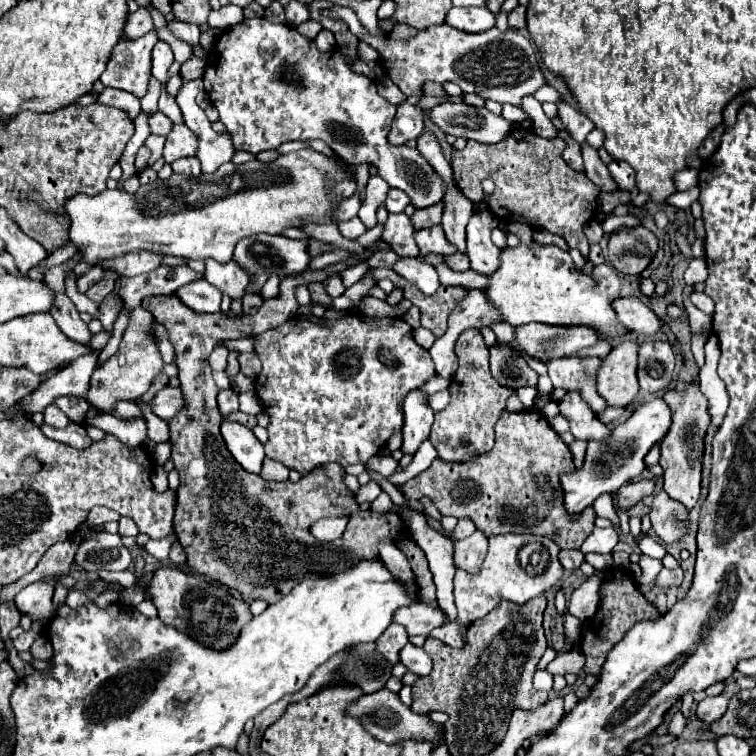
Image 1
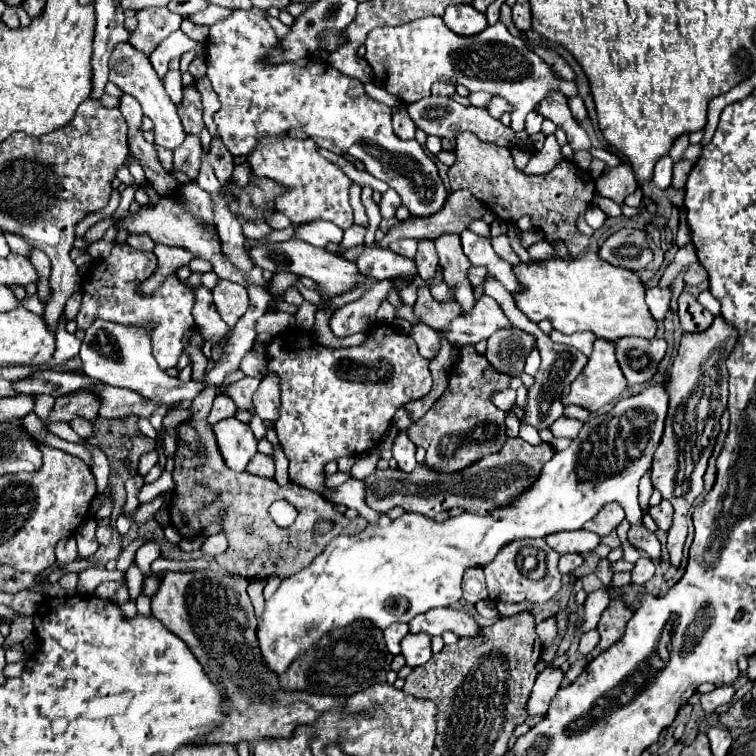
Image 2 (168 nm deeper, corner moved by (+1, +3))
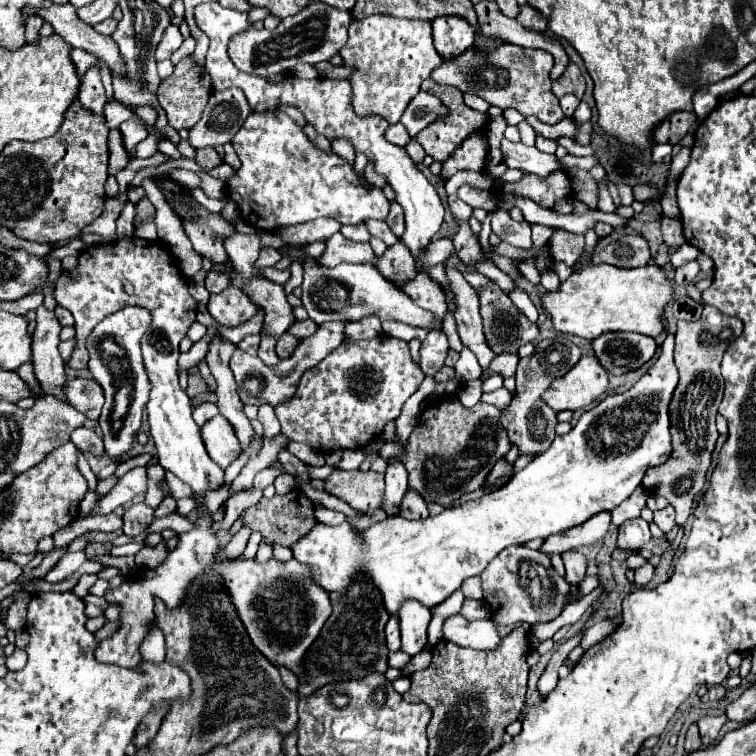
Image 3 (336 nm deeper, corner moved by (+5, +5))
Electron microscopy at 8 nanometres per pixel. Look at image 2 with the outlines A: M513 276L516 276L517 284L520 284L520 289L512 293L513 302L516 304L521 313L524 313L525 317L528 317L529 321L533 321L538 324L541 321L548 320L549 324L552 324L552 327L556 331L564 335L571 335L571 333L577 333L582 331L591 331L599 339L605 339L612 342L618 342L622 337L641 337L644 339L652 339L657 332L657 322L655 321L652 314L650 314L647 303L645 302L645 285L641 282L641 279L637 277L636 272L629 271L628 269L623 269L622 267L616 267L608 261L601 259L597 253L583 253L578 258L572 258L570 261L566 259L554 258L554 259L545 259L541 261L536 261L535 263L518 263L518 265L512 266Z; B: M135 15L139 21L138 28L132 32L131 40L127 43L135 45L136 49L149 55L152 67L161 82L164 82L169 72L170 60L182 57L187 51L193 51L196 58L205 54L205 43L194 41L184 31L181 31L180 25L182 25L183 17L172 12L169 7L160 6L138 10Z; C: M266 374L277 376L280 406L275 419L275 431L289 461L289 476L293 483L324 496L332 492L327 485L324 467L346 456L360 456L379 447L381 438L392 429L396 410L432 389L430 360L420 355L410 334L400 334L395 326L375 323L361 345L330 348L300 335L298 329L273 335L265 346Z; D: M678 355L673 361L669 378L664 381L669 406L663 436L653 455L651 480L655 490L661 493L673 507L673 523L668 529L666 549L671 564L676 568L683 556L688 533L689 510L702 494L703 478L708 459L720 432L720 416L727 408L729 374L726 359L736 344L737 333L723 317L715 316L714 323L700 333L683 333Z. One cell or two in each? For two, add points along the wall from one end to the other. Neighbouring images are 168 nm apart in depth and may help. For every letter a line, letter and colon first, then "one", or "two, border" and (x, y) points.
A: one
B: two, border (179, 29), (177, 28), (168, 34), (149, 55)
C: one
D: one

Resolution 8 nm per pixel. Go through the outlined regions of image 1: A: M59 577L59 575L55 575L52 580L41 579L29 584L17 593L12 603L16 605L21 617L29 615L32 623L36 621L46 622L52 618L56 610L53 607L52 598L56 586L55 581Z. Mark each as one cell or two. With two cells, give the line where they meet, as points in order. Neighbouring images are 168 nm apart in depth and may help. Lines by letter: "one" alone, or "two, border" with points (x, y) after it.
A: one

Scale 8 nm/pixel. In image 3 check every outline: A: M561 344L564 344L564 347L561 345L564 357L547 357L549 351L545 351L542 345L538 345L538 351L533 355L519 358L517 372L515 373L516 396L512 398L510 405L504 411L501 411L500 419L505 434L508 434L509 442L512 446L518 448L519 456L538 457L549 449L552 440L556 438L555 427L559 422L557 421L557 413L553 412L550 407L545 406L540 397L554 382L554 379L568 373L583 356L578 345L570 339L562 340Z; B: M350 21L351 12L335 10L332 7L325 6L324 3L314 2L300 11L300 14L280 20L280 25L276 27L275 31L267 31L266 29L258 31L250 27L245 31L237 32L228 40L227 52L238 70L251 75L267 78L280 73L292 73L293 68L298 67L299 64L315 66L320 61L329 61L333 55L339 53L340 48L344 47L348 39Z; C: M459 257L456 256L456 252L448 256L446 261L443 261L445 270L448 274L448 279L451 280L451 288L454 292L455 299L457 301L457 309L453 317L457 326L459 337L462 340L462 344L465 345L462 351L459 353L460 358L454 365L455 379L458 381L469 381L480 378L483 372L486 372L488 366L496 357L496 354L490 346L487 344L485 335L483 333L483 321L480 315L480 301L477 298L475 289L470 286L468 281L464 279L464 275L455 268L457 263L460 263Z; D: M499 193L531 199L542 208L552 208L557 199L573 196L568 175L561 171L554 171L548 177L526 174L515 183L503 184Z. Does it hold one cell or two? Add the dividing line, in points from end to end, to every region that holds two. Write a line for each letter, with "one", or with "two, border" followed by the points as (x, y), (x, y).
A: one
B: one
C: two, border (465, 346), (475, 357), (482, 372)
D: one

